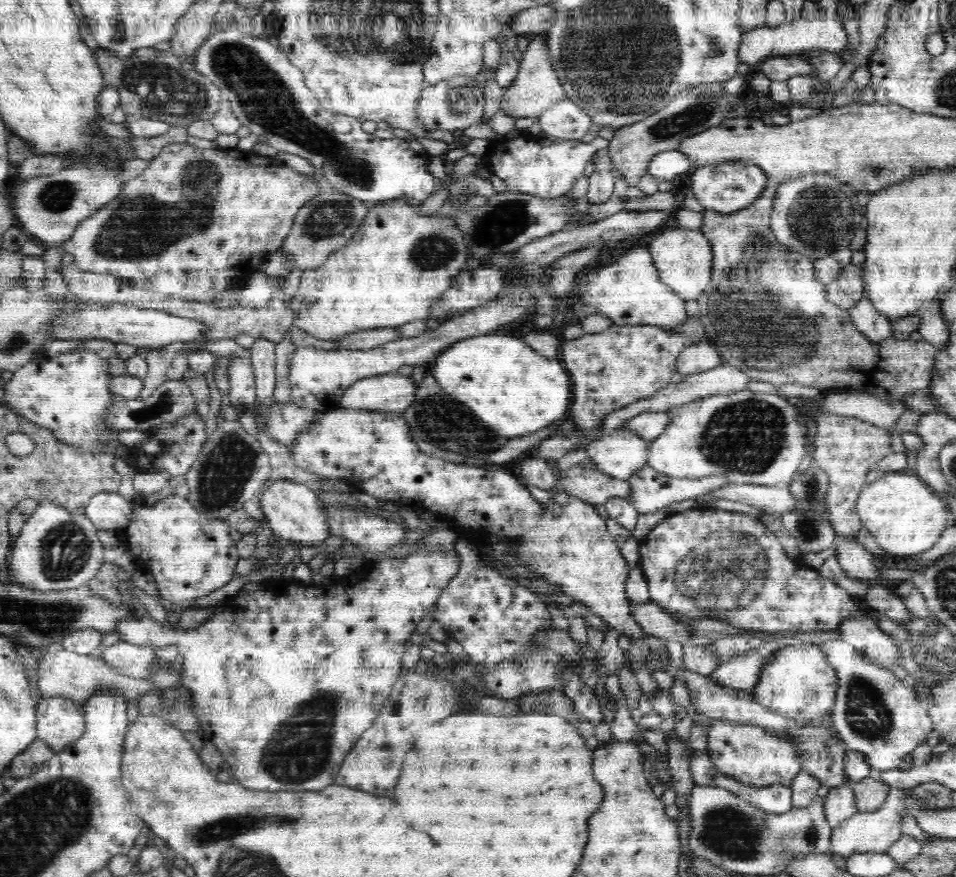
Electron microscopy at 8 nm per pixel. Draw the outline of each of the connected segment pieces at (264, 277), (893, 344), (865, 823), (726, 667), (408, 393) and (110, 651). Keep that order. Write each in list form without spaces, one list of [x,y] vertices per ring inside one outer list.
[[[255,271],[247,280],[248,285],[234,293],[233,289],[218,292],[215,306],[218,308],[230,307],[266,307],[274,298],[274,292],[281,288],[282,278]]]
[[[768,182],[767,188],[763,190],[763,194],[757,199],[757,202],[745,210],[731,214],[720,214],[714,210],[706,209],[702,213],[704,219],[700,231],[704,235],[704,238],[708,239],[708,242],[712,245],[713,267],[711,279],[707,284],[706,290],[695,301],[700,307],[700,320],[704,323],[708,340],[720,351],[720,356],[725,364],[740,369],[756,381],[774,383],[780,386],[808,386],[808,388],[818,388],[824,394],[832,392],[865,392],[866,394],[877,396],[884,402],[906,402],[906,396],[910,396],[910,394],[914,394],[918,390],[924,390],[924,388],[929,386],[934,366],[934,356],[936,356],[938,349],[931,342],[924,341],[923,339],[914,342],[908,339],[886,337],[884,340],[872,343],[854,325],[848,310],[842,310],[832,305],[832,302],[829,302],[826,285],[816,279],[814,259],[808,257],[806,254],[789,252],[788,248],[777,242],[776,236],[772,233],[770,227],[773,210],[772,202],[774,202],[774,196],[776,196],[776,189],[778,187],[774,187],[774,185]]]
[[[892,788],[880,808],[872,812],[857,812],[844,820],[840,826],[836,826],[830,836],[830,850],[828,850],[830,858],[832,858],[832,854],[839,854],[845,858],[864,852],[887,854],[890,846],[902,836],[902,822],[900,820],[907,815],[904,802],[906,802],[906,794],[908,793],[904,789]]]
[[[766,642],[756,651],[747,652],[742,657],[735,657],[728,663],[722,663],[709,678],[714,683],[732,689],[732,691],[750,691],[758,684],[760,670],[768,660],[774,658],[774,654],[782,650],[784,645],[781,642]]]
[[[398,372],[370,376],[351,384],[345,390],[337,408],[357,408],[358,410],[375,410],[386,413],[403,412],[414,402],[417,386],[412,381],[412,377],[400,375]]]
[[[118,641],[102,652],[102,661],[116,673],[131,678],[148,678],[155,673],[156,650]]]

